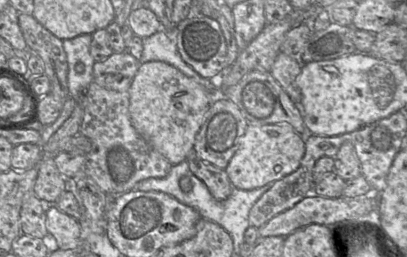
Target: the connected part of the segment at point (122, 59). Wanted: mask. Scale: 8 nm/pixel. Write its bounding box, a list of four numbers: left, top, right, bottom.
[93,51,140,92]

